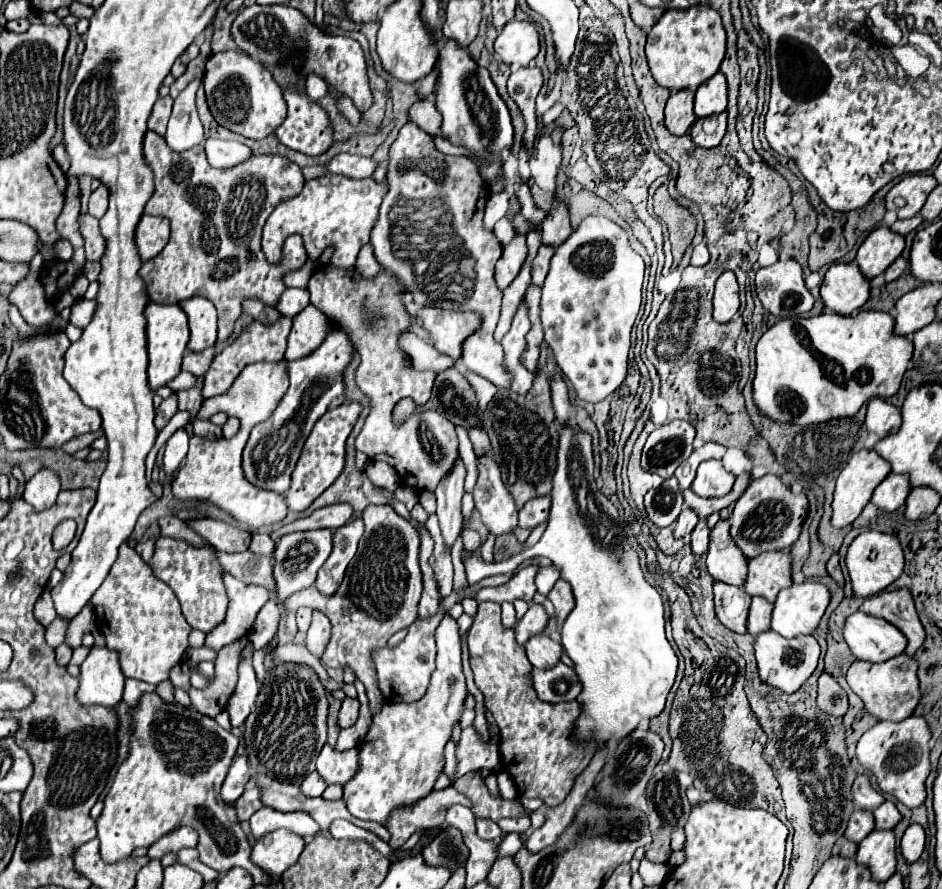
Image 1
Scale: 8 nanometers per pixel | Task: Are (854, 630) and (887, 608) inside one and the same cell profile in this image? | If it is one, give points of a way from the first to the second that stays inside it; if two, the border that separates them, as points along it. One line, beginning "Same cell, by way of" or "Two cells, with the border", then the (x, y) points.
Two cells, with the border (860, 610), (869, 615), (886, 619), (889, 623), (896, 625), (897, 629), (902, 631), (903, 635), (907, 638), (905, 652)

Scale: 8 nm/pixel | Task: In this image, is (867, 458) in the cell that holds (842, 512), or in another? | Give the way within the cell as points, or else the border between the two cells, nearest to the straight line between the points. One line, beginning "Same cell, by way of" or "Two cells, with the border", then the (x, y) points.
Same cell, by way of (856, 485)

